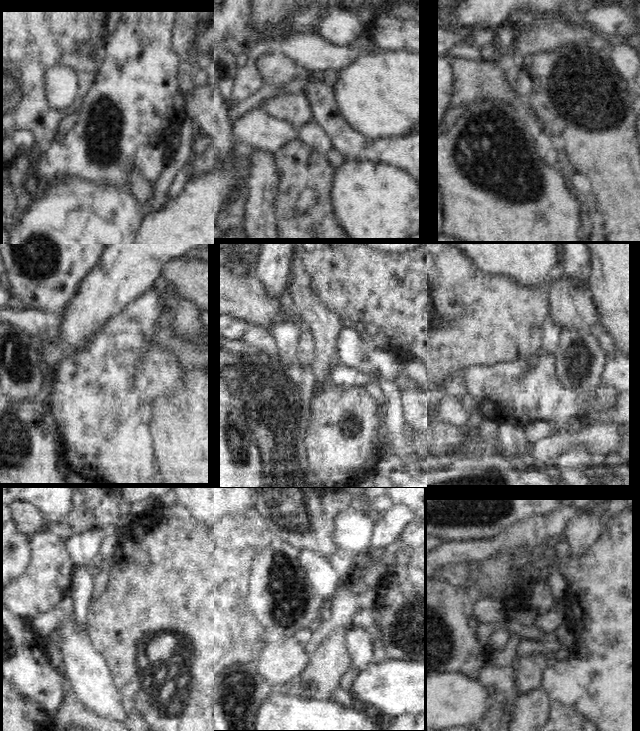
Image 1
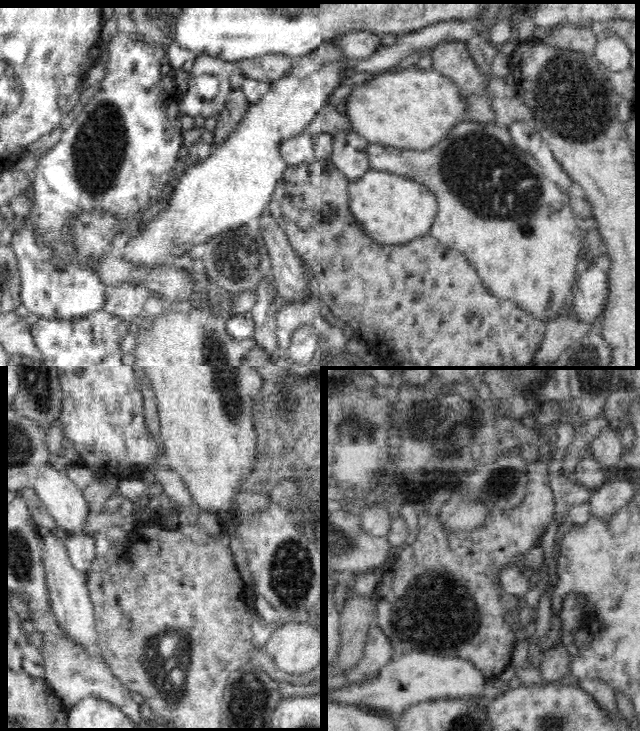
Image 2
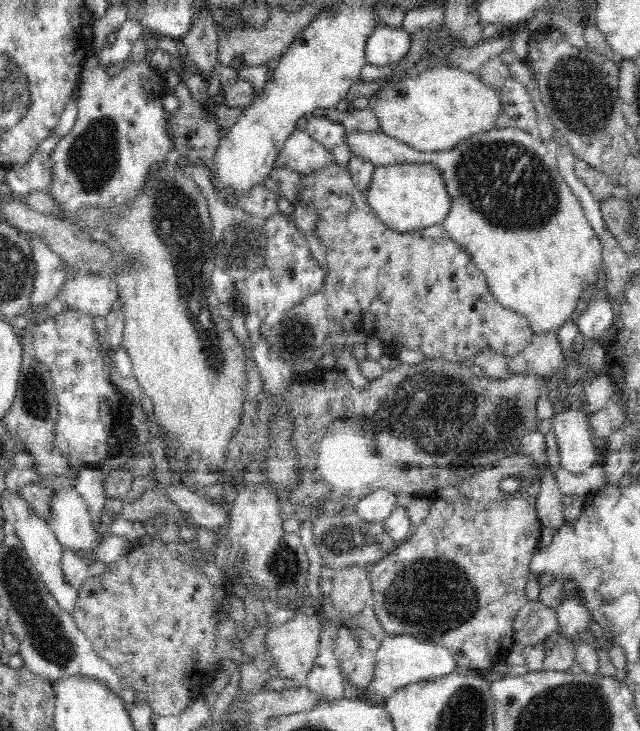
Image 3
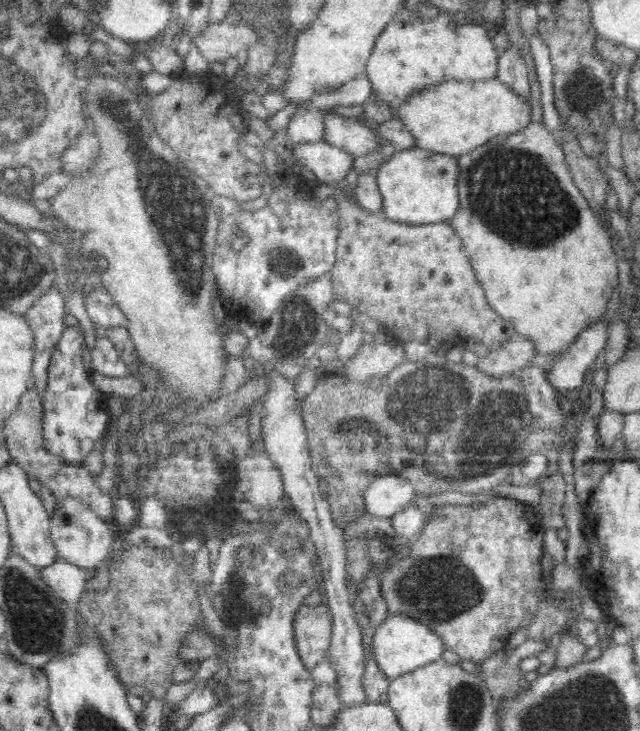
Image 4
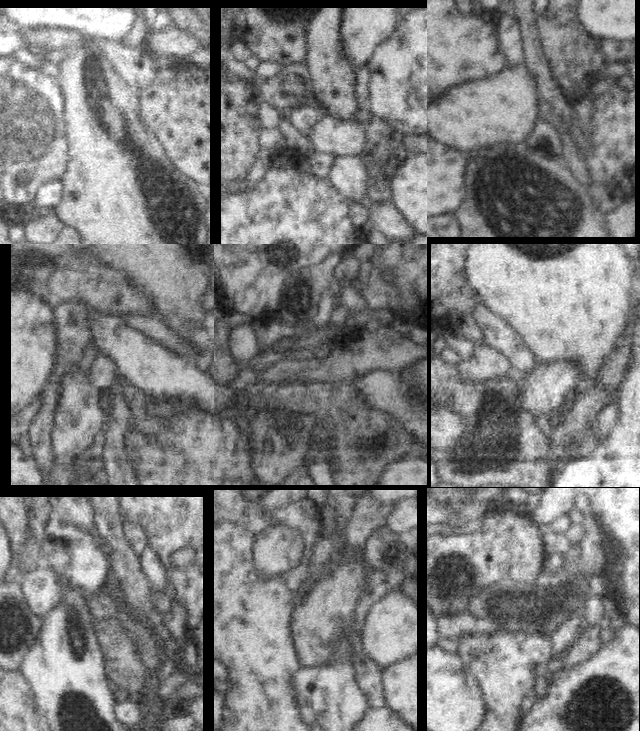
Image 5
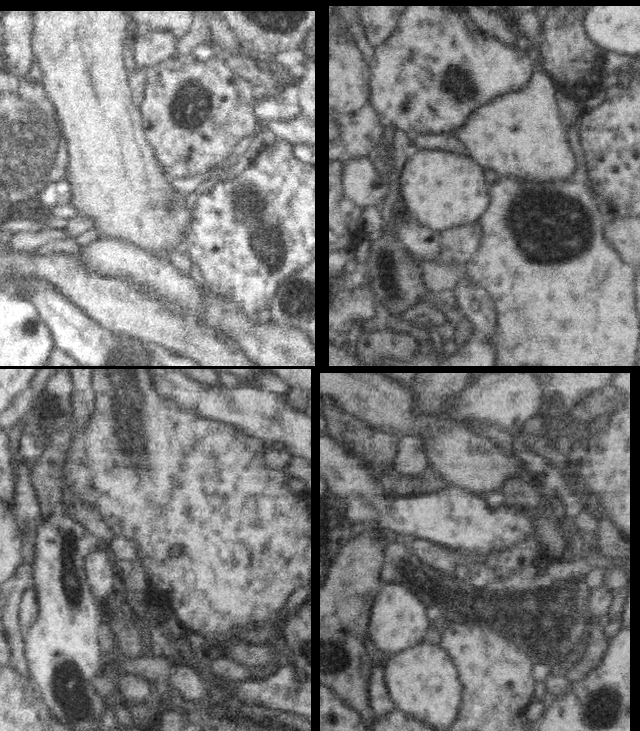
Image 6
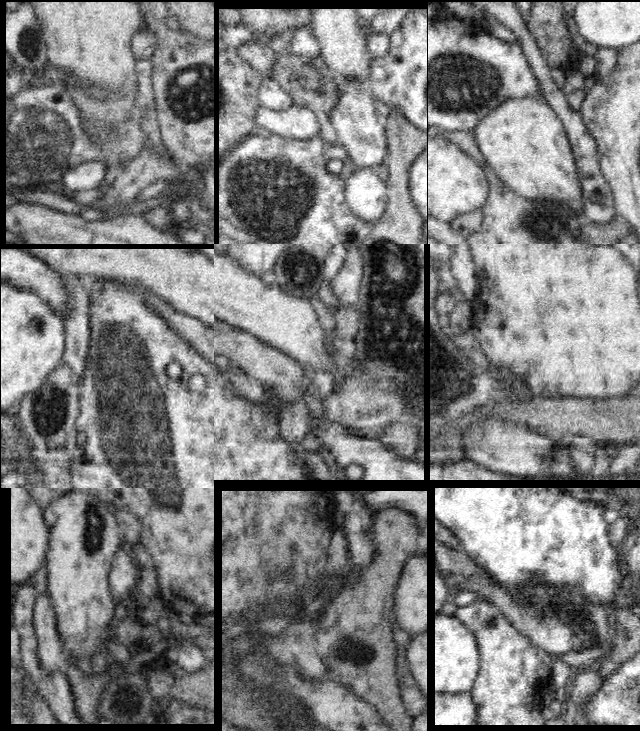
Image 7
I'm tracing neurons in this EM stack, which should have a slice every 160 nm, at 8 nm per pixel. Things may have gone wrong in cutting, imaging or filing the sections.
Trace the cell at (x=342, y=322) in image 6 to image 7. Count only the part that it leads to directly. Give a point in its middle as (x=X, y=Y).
(x=346, y=287)

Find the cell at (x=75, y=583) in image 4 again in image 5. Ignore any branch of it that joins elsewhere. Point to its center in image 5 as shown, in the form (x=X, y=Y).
(x=41, y=587)

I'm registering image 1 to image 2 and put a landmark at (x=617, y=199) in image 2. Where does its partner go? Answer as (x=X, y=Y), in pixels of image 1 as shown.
(x=634, y=192)

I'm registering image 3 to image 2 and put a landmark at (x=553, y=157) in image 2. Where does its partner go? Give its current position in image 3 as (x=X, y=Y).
(x=559, y=153)

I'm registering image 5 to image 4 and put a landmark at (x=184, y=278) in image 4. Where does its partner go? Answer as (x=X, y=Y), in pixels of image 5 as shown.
(x=194, y=275)

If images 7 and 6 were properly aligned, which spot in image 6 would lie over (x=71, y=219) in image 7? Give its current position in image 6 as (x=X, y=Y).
(x=61, y=229)

